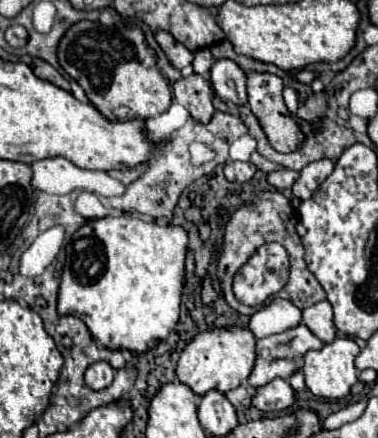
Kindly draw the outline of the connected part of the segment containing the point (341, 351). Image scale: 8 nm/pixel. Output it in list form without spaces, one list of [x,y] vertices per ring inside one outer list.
[[[337,336],[333,342],[325,344],[321,350],[309,350],[303,358],[303,374],[305,374],[305,384],[307,388],[321,398],[327,400],[339,400],[345,398],[351,390],[351,386],[357,382],[357,368],[353,364],[355,356],[359,354],[359,346],[351,338],[341,338]]]

